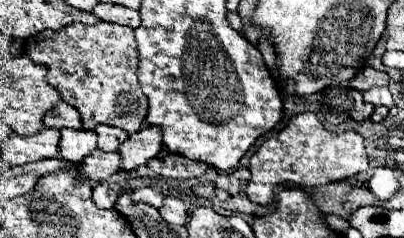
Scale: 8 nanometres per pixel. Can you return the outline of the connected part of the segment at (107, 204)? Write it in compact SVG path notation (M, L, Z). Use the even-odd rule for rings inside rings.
M97 183L93 185L93 203L101 209L111 209L117 203L119 193L109 189L105 183Z

